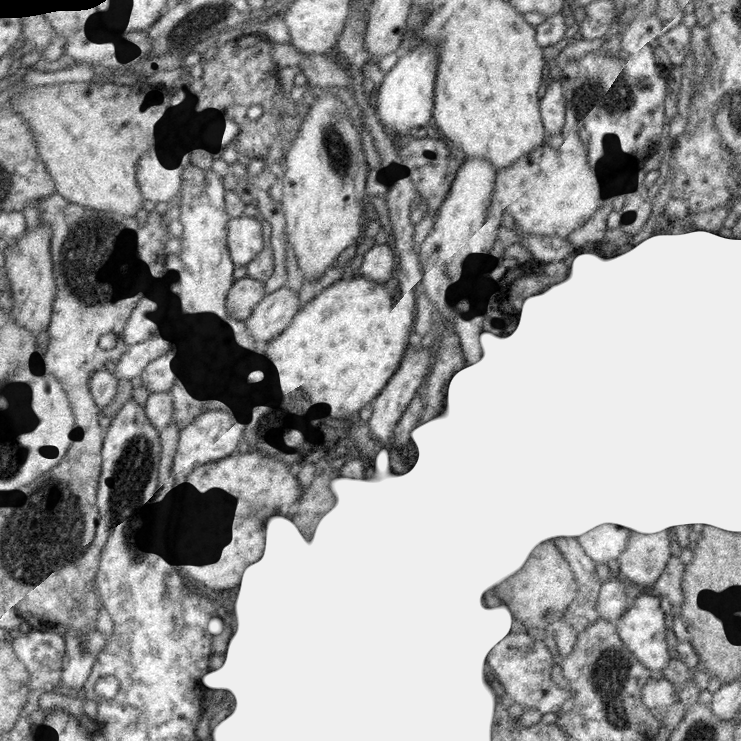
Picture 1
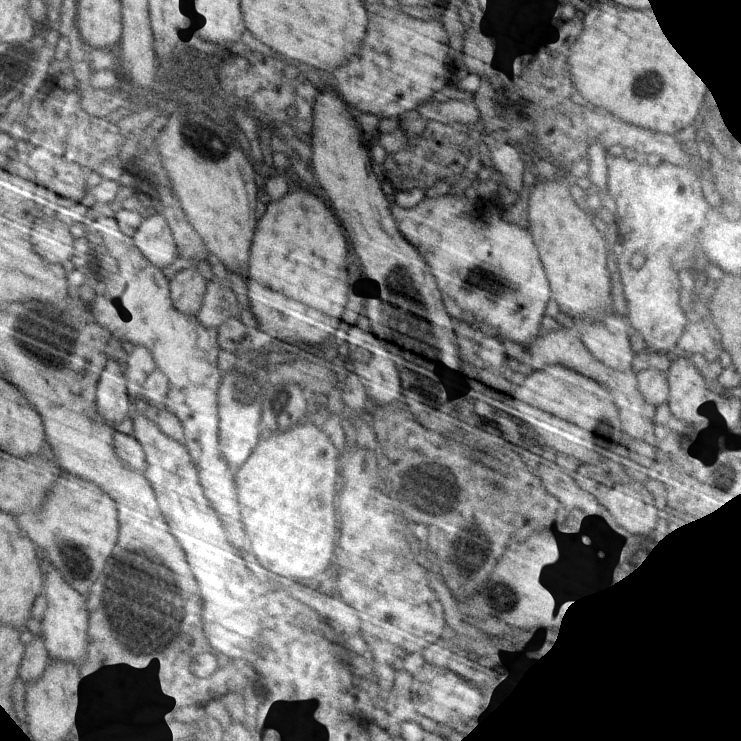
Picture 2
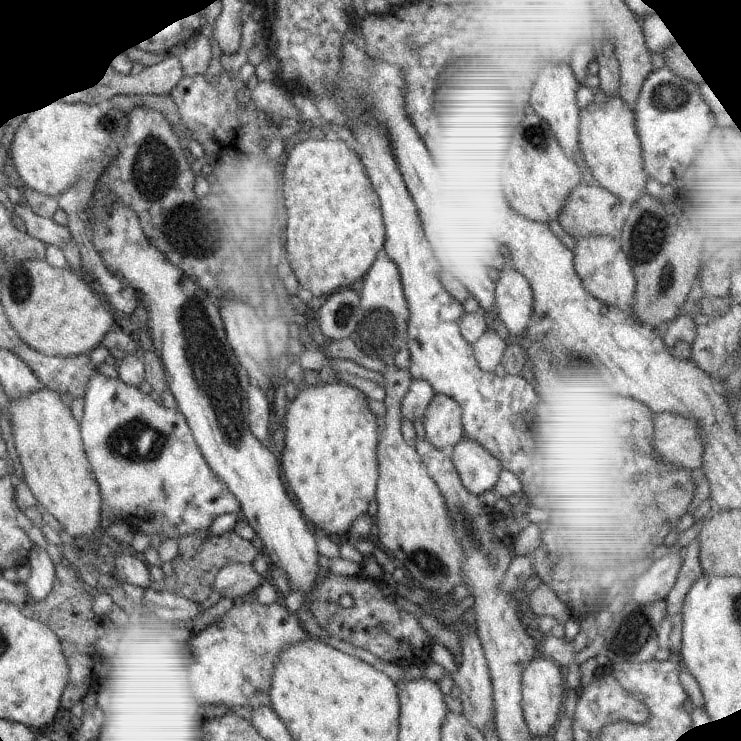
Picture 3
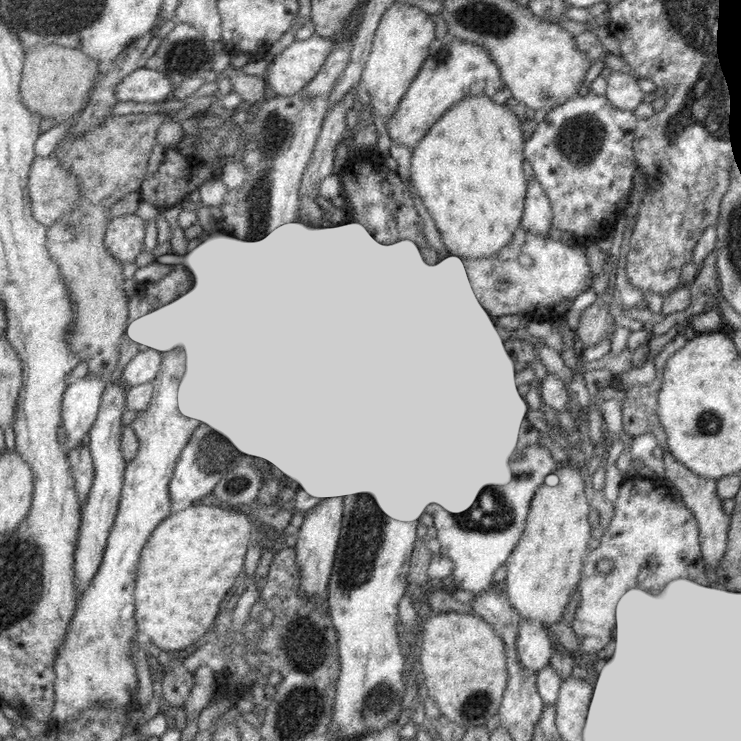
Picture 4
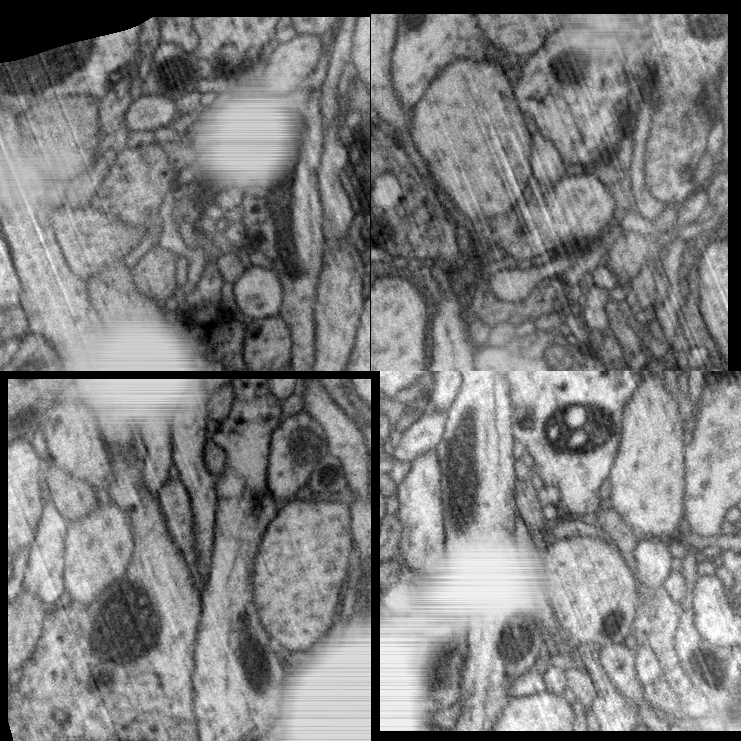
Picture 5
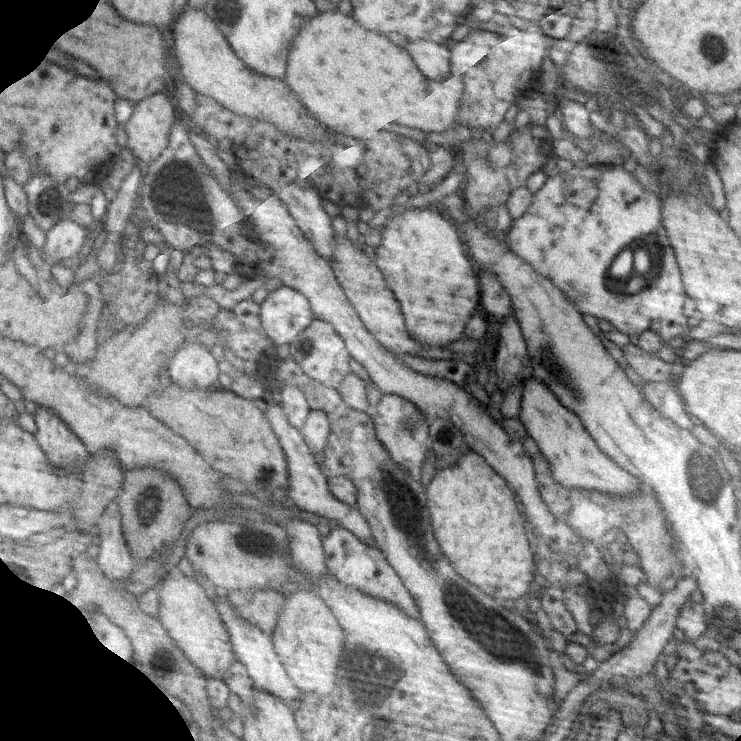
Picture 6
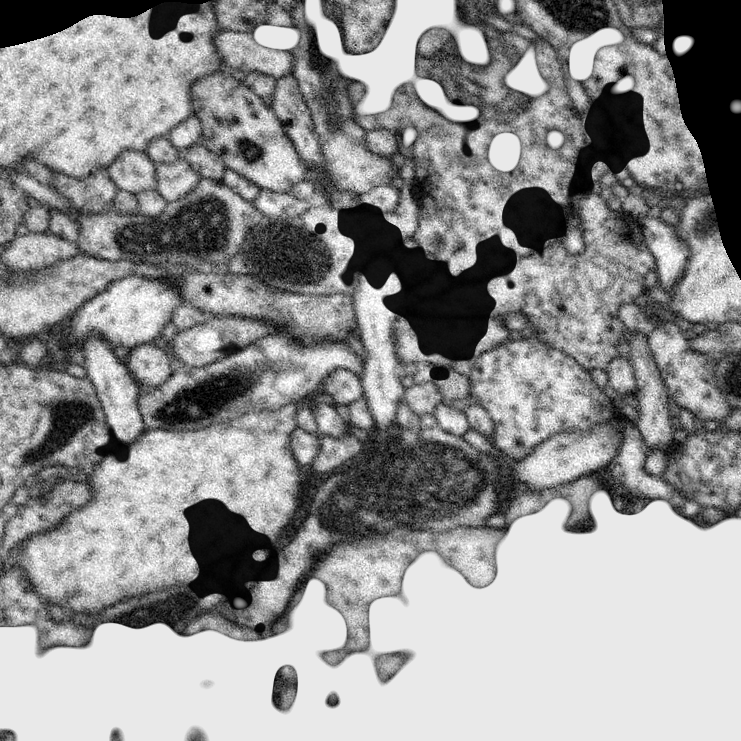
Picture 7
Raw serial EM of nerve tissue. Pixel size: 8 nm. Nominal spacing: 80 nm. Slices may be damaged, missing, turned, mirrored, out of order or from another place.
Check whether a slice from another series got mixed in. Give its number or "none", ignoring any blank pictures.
7

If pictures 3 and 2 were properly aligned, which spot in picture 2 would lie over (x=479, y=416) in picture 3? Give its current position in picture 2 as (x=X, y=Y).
(x=151, y=292)

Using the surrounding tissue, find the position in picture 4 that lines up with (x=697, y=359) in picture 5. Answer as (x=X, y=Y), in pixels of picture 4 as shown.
(x=645, y=448)

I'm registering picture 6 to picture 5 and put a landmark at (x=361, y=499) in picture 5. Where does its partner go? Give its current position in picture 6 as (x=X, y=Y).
(x=485, y=437)

